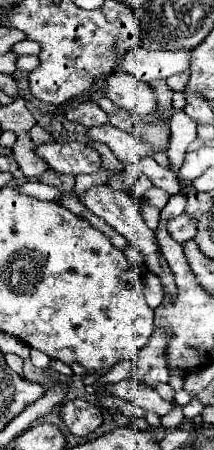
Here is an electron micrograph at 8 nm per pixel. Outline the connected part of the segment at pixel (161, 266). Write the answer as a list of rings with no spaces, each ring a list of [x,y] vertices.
[[[100,184],[100,186],[94,186],[90,190],[86,190],[84,194],[78,196],[80,202],[96,216],[100,216],[102,220],[106,220],[116,232],[124,234],[128,238],[130,244],[134,244],[138,250],[142,250],[142,256],[144,256],[144,262],[148,266],[150,272],[154,272],[160,280],[162,280],[162,286],[164,286],[164,296],[170,296],[176,294],[176,284],[172,282],[172,272],[168,270],[168,264],[164,262],[164,256],[160,254],[160,244],[156,242],[156,236],[154,232],[144,224],[142,220],[142,214],[136,210],[132,198],[128,196],[128,192],[122,192],[122,190],[112,190],[108,184]]]

